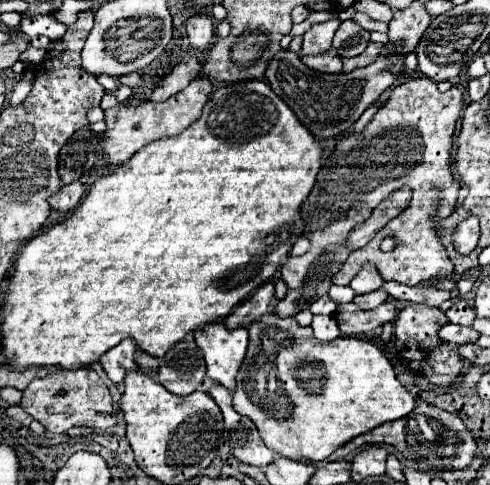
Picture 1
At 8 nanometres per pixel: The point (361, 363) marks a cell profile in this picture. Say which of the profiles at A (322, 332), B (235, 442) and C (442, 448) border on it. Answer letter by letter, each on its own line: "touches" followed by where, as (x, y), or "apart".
A: touches (326, 341)
B: touches (254, 424)
C: touches (380, 424)

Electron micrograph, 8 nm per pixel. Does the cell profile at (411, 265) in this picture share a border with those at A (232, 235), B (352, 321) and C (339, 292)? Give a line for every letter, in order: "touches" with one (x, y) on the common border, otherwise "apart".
A: touches (310, 193)
B: apart
C: touches (340, 284)

